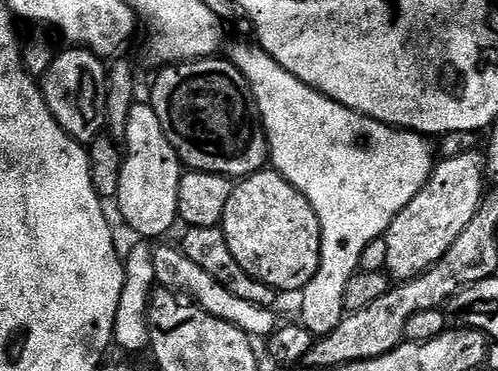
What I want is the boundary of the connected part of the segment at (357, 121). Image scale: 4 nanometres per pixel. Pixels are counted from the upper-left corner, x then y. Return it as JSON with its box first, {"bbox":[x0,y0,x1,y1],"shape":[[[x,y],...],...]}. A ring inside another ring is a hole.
{"bbox":[230,45,434,336],"shape":[[[251,45],[234,47],[230,61],[242,72],[252,89],[256,109],[260,111],[260,120],[268,140],[271,169],[284,177],[298,192],[302,192],[302,196],[306,196],[320,225],[318,272],[314,272],[310,284],[306,284],[299,295],[298,322],[314,336],[329,334],[344,319],[346,284],[350,284],[352,277],[360,270],[366,244],[370,244],[375,238],[383,238],[394,216],[398,216],[398,212],[402,212],[402,208],[406,208],[406,204],[410,204],[410,200],[418,196],[418,192],[432,175],[434,156],[421,135],[414,134],[411,130],[398,130],[395,126],[387,126],[338,104],[333,98],[327,98],[313,86],[306,85],[290,72],[286,72],[286,68],[279,66],[259,45]]]}

